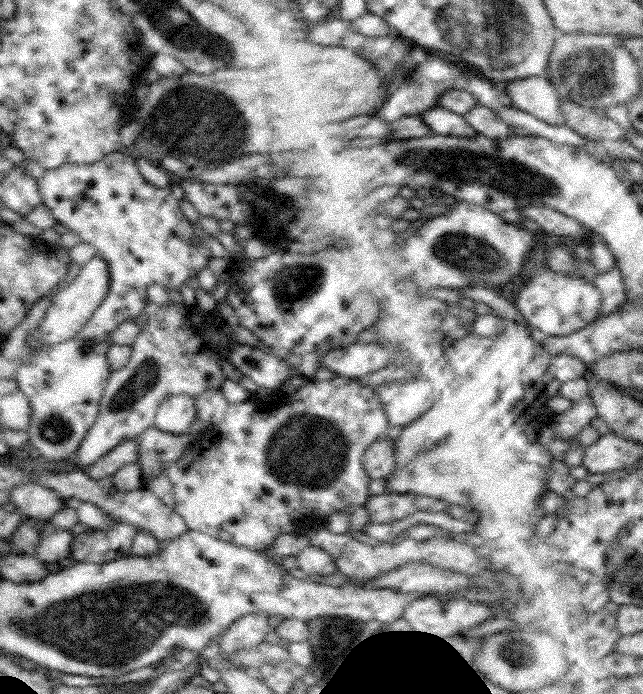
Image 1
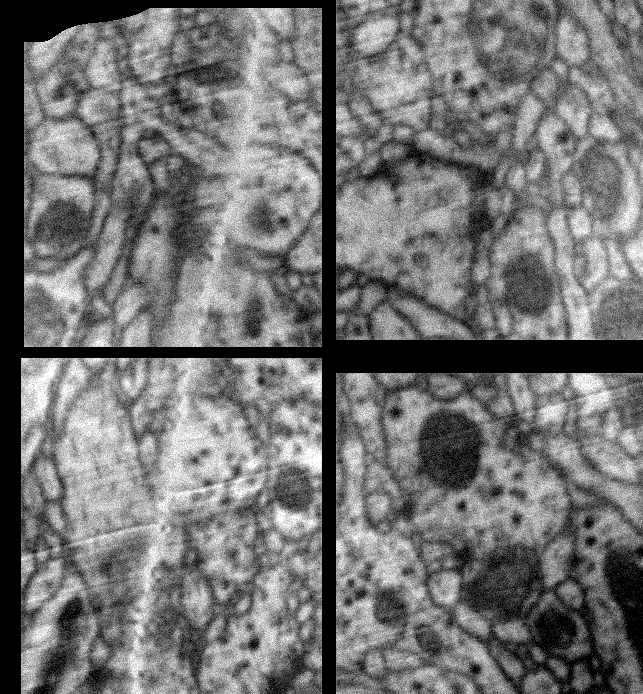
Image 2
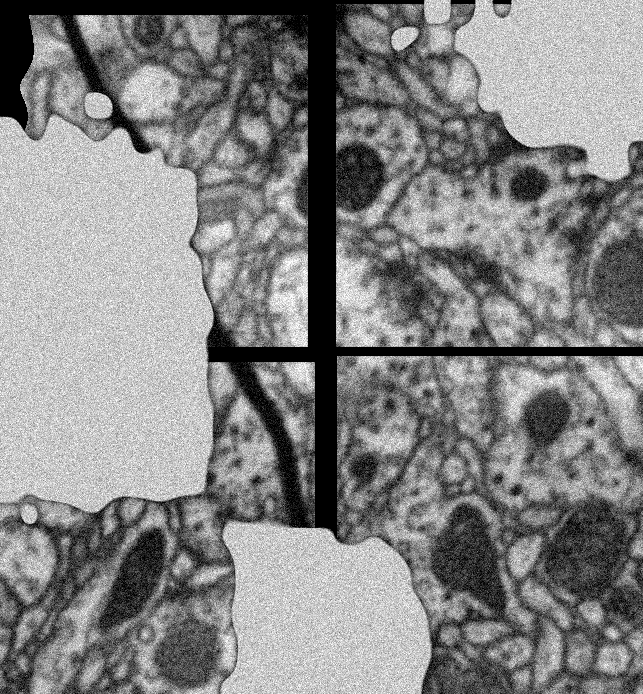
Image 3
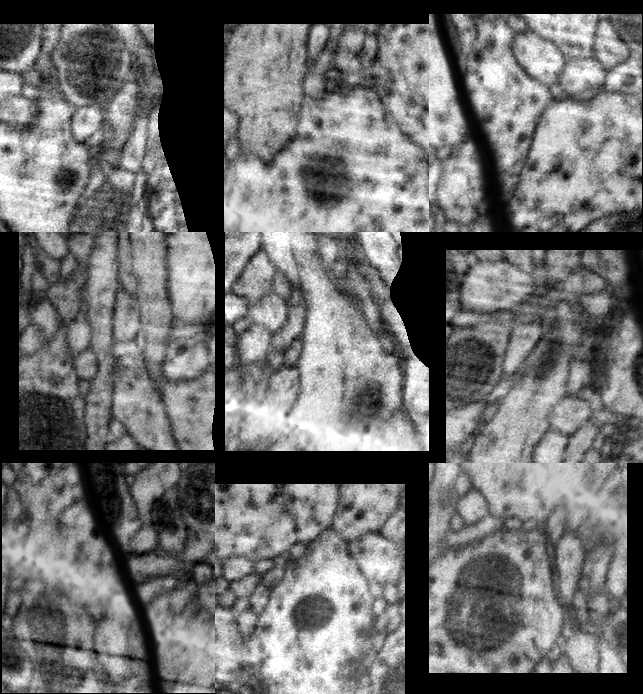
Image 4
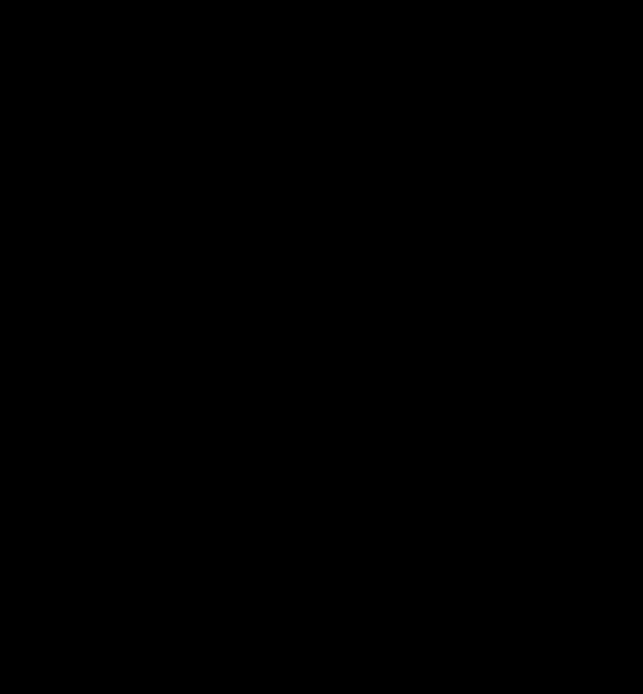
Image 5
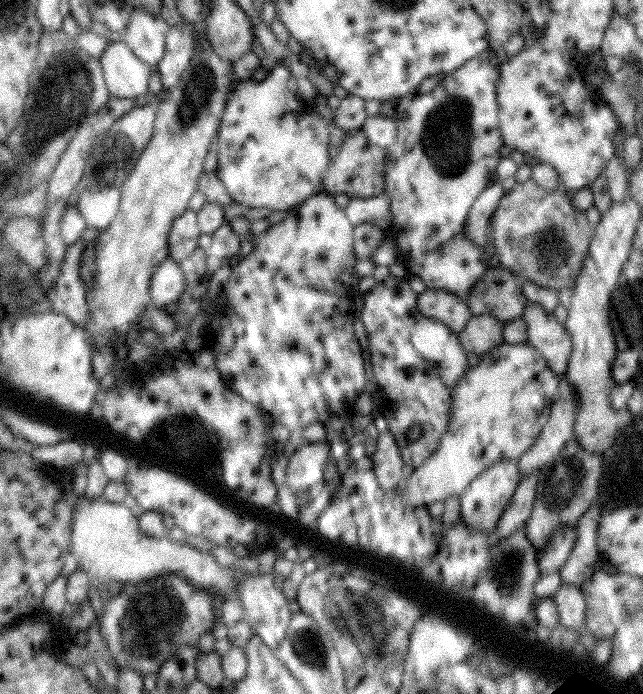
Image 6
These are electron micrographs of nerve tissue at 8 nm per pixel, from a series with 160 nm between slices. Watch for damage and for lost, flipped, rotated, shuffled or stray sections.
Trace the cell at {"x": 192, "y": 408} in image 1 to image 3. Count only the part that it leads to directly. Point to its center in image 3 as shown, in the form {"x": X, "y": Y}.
{"x": 524, "y": 553}

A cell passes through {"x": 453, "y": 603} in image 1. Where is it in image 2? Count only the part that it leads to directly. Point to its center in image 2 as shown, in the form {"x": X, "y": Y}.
{"x": 591, "y": 266}

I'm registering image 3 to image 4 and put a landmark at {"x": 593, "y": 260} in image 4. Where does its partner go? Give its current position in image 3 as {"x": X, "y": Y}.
{"x": 270, "y": 70}

